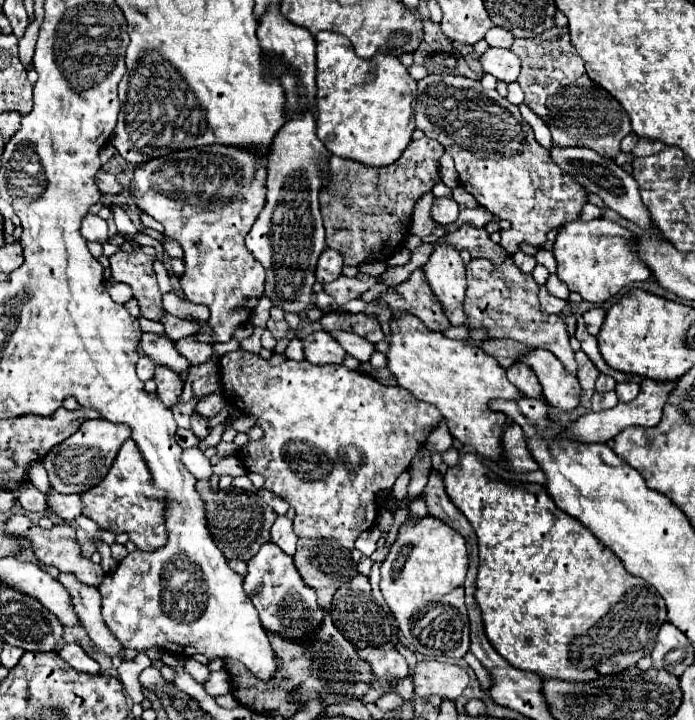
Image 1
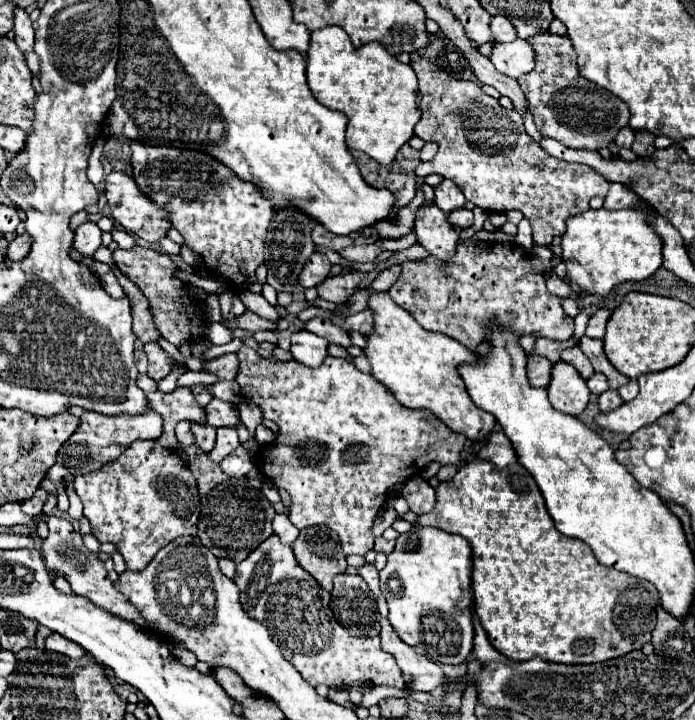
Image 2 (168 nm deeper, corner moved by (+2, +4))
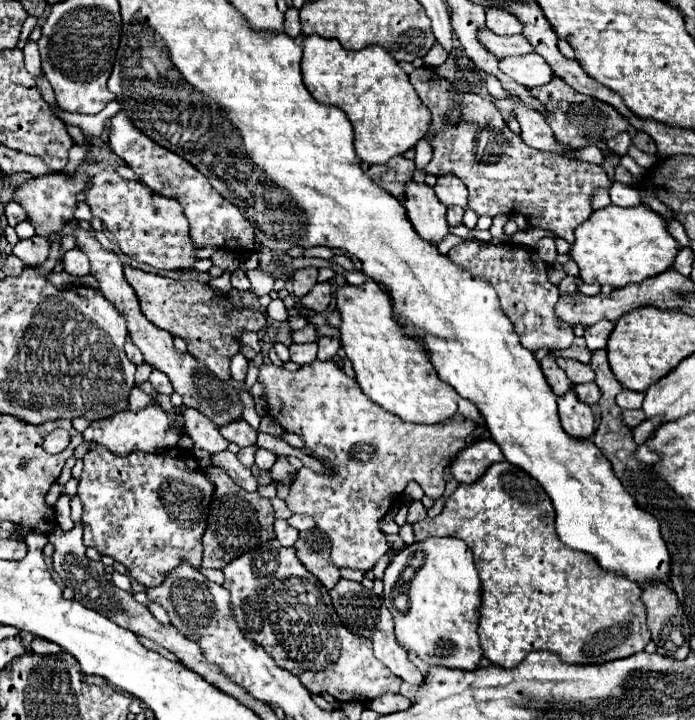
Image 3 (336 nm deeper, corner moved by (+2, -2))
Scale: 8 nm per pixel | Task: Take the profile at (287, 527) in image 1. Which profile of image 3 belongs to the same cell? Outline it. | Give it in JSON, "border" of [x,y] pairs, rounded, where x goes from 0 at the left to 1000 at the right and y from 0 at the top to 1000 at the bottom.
{"border":[[[396,722],[396,744],[407,758],[422,758],[430,747],[430,736],[413,728],[413,722]]]}

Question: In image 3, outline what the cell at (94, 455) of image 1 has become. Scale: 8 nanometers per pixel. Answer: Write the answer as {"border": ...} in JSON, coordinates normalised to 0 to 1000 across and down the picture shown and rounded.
{"border":[[[223,561],[223,564],[206,567],[197,575],[191,575],[188,569],[180,569],[180,572],[171,572],[168,578],[131,586],[131,592],[125,597],[119,597],[119,608],[125,614],[137,614],[137,617],[145,617],[145,619],[157,622],[168,633],[183,633],[186,628],[194,628],[194,625],[229,628],[229,625],[237,625],[237,622],[249,622],[258,614],[255,600],[249,597],[249,586],[252,583],[246,578],[240,578]]]}

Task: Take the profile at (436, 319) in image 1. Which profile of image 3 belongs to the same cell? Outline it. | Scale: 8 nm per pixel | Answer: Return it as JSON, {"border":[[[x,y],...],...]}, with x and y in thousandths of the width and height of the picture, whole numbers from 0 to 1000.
{"border":[[[663,336],[658,342],[652,342],[643,353],[643,358],[649,364],[655,364],[663,375],[669,378],[678,378],[681,383],[686,386],[698,386],[715,406],[718,411],[718,419],[721,419],[721,431],[727,433],[727,439],[738,447],[744,464],[747,464],[747,472],[755,483],[761,483],[764,489],[776,486],[776,483],[784,483],[784,486],[807,486],[807,483],[819,483],[824,478],[824,458],[819,450],[807,447],[799,436],[799,422],[804,417],[804,406],[801,406],[801,397],[790,392],[787,386],[787,367],[773,356],[773,350],[767,344],[750,344],[744,339],[735,339],[735,336],[727,336],[727,339],[709,339],[704,344],[689,344],[686,336]]]}

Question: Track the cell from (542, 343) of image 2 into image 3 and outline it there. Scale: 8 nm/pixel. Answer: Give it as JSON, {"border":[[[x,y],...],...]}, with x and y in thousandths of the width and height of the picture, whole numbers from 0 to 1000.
{"border":[[[827,469],[827,475],[816,483],[816,486],[810,486],[810,492],[807,494],[816,494],[816,497],[827,497],[827,500],[836,500],[836,503],[847,503],[847,486],[845,486],[845,481],[842,481],[842,472],[839,469]]]}

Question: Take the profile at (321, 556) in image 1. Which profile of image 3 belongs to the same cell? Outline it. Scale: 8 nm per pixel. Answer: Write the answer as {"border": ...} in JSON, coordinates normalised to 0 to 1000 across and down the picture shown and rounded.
{"border":[[[459,733],[439,736],[430,742],[430,750],[424,753],[427,775],[433,783],[471,817],[476,819],[488,808],[488,789],[476,781],[476,753],[471,742]]]}

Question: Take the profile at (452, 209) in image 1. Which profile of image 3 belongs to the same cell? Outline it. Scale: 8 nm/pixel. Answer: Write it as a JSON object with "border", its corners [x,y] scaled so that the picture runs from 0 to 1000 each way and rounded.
{"border":[[[640,242],[629,247],[629,256],[623,258],[626,269],[632,275],[635,283],[646,286],[663,286],[672,289],[672,261],[663,250],[658,250],[658,244],[652,242]]]}

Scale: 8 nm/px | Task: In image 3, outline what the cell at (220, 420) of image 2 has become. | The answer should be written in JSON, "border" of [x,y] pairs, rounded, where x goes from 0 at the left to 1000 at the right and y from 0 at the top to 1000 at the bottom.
{"border":[[[335,583],[335,586],[327,586],[315,594],[315,600],[329,611],[329,614],[338,614],[344,617],[347,622],[353,619],[361,619],[370,614],[370,603],[367,597],[353,586],[353,583]]]}

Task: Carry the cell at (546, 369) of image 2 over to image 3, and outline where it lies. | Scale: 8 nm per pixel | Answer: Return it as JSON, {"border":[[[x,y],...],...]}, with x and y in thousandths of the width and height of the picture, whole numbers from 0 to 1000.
{"border":[[[784,494],[776,506],[778,506],[778,511],[781,511],[781,519],[784,519],[793,542],[796,542],[801,550],[813,547],[813,544],[824,536],[822,528],[816,525],[816,519],[801,508],[801,503],[799,503],[796,494]]]}

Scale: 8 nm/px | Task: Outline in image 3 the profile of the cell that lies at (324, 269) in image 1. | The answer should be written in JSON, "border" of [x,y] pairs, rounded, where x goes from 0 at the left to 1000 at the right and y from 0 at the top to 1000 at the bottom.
{"border":[[[430,372],[422,381],[422,406],[424,411],[436,414],[453,394],[456,394],[456,372]]]}

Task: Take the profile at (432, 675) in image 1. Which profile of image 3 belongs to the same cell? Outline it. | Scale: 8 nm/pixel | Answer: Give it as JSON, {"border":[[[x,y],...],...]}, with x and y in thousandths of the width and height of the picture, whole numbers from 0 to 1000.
{"border":[[[553,839],[547,843],[542,875],[540,875],[534,889],[537,889],[537,906],[540,906],[542,917],[548,917],[568,939],[580,942],[583,947],[588,947],[594,953],[606,953],[612,947],[612,939],[588,917],[586,906],[571,894],[567,882],[565,857]]]}

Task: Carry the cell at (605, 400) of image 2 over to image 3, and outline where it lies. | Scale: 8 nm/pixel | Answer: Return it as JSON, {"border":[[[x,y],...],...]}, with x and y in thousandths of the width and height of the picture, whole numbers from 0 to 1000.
{"border":[[[896,569],[896,586],[902,589],[902,592],[908,592],[908,594],[914,594],[914,592],[919,592],[925,583],[928,583],[928,578],[922,578],[922,569]]]}

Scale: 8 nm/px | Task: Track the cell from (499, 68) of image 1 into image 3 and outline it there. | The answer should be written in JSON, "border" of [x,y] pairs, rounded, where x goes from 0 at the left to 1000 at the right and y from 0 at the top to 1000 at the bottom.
{"border":[[[755,75],[755,78],[729,78],[718,83],[718,97],[738,108],[744,117],[753,117],[758,122],[770,122],[778,117],[787,117],[796,108],[796,97],[778,78]]]}

